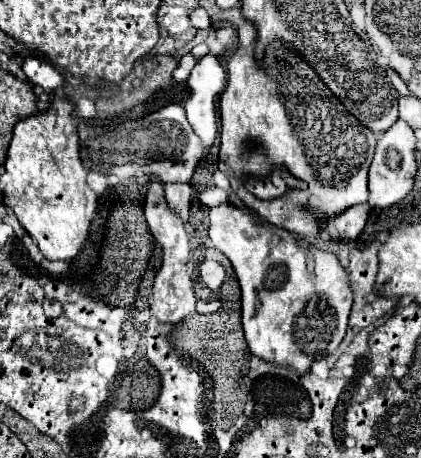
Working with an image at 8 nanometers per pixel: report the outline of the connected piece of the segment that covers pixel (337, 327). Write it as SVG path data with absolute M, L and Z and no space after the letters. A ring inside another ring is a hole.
M222 203L220 207L210 209L208 235L214 247L232 261L236 271L242 291L242 327L252 355L268 363L288 365L298 373L308 373L314 361L336 351L346 335L346 321L354 295L350 293L346 271L334 253L302 243L296 239L296 235L286 233L286 229L262 225L248 211L242 211L232 203Z

